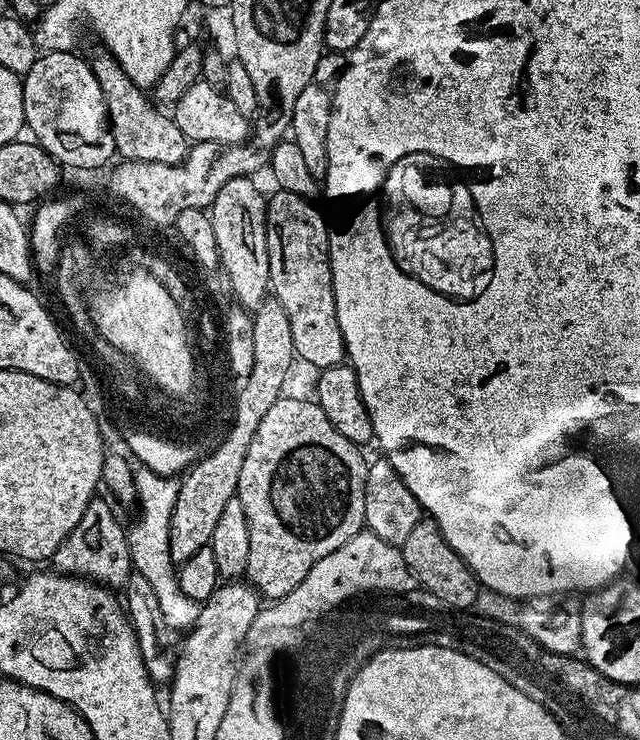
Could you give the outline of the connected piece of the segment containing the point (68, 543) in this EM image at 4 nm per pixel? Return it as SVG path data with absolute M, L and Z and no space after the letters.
M93 498L89 502L82 513L82 518L78 518L78 526L74 526L74 530L66 534L62 546L54 550L50 564L55 571L63 575L78 576L92 581L93 584L102 584L105 588L120 590L134 572L128 533L125 525L120 525L120 520L116 517L117 509L107 499L104 499L105 501L100 499Z

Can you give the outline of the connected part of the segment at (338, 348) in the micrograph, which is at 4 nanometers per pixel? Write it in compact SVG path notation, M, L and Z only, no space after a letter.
M283 190L273 191L273 196L269 195L266 200L266 242L268 243L268 253L270 254L270 278L268 283L271 291L274 293L275 299L282 302L282 306L286 306L286 318L290 318L290 330L294 333L294 350L297 357L302 361L305 360L308 364L313 364L316 370L322 368L329 368L335 364L343 364L346 360L346 353L344 350L344 339L342 338L342 330L338 326L338 314L334 310L334 290L332 289L332 267L328 261L328 234L330 231L330 224L324 221L324 216L315 207L317 206L313 201L302 198L293 192L286 192Z

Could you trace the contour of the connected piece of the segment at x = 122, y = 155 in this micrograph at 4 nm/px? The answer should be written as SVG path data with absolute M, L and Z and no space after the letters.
M96 46L92 56L90 55L90 63L94 78L98 78L98 86L102 86L116 156L121 161L137 160L138 162L166 162L167 164L179 164L184 160L190 147L186 134L178 130L175 119L169 113L167 116L164 113L167 111L153 103L150 96L150 101L148 101L148 96L144 93L147 91L128 77L126 70L122 70L122 66L112 57L112 53L103 46Z

